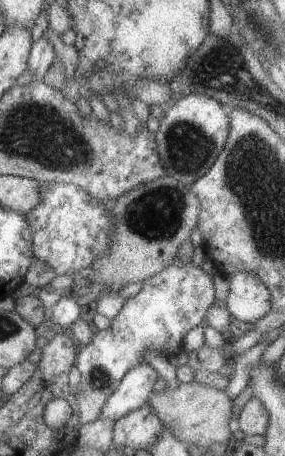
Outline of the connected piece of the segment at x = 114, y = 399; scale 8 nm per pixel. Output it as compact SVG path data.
M146 362L130 369L104 403L98 419L116 422L129 412L142 408L142 405L148 404L152 388L158 379L158 372Z

